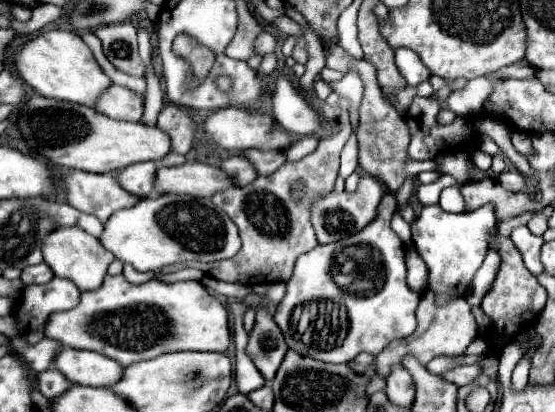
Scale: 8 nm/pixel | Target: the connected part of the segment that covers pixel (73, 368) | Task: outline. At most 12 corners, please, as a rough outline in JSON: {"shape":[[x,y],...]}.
{"shape":[[63,348],[55,368],[81,386],[111,386],[119,362],[99,352]]}

